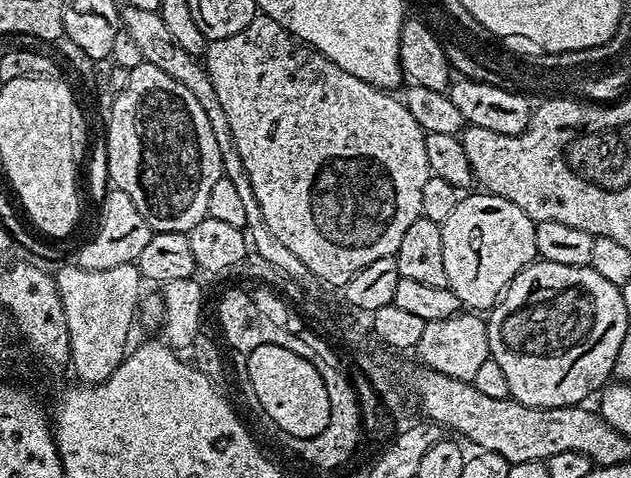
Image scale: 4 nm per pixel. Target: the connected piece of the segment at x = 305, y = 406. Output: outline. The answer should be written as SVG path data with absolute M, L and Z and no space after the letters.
M258 346L258 350L247 353L248 384L260 403L260 408L288 436L297 436L297 441L309 440L312 436L322 434L330 422L330 398L326 386L322 382L322 374L314 370L306 358L294 354L294 350L286 350L282 346Z

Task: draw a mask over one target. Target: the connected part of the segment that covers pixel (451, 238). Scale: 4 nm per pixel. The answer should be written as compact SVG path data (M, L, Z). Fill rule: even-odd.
M479 190L473 196L457 199L450 218L440 225L442 230L442 263L446 265L448 287L458 294L461 305L468 310L488 310L504 295L505 288L525 266L537 259L536 224L514 202Z

